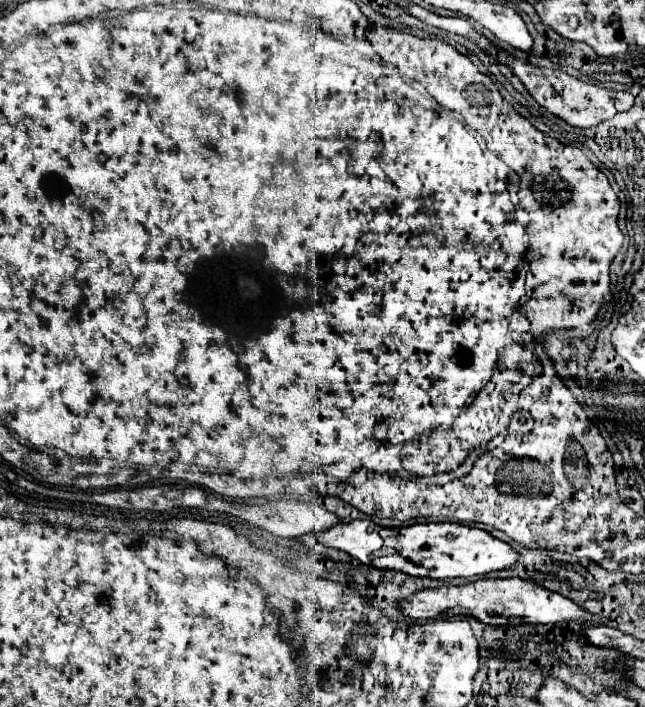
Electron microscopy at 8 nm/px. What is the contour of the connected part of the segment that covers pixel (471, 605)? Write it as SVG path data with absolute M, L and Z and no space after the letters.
M482 578L476 582L468 582L462 586L440 586L416 592L408 598L402 598L400 604L402 614L414 620L428 618L458 618L470 616L490 626L518 626L518 624L556 624L560 620L578 618L588 624L598 624L600 618L584 612L572 600L538 586L532 580L522 578Z

